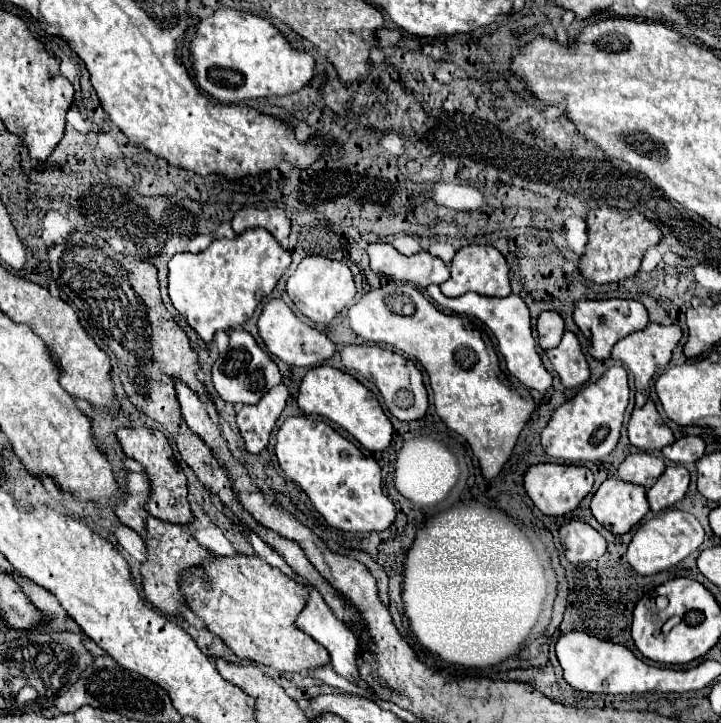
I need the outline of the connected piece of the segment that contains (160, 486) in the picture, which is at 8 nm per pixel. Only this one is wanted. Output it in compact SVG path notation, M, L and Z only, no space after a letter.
M120 429L116 433L124 453L130 459L136 459L148 473L150 483L152 483L152 495L146 503L146 511L150 515L154 515L156 519L168 521L168 523L178 523L178 525L188 525L194 521L190 503L188 503L188 489L186 489L186 475L182 471L182 467L178 465L178 461L174 459L172 447L168 437L162 431L156 429Z

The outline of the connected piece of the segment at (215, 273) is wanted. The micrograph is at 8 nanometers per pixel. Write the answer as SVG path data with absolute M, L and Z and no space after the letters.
M248 229L246 233L234 239L214 239L206 251L200 253L176 253L170 263L168 277L168 295L176 311L186 319L186 323L206 341L214 339L216 331L234 331L242 327L252 313L256 311L260 299L270 295L276 287L278 279L290 267L290 253L282 249L282 245L266 233L266 229Z

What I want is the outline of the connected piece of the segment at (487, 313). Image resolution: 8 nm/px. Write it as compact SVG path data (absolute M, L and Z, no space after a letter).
M430 285L428 295L442 305L444 309L450 309L458 315L472 315L478 317L484 325L490 327L490 331L498 339L498 349L506 359L508 371L528 389L536 391L546 391L552 385L552 375L546 371L540 355L536 353L536 341L532 337L532 325L530 325L530 313L526 303L518 295L508 295L508 297L482 297L478 293L464 293L462 297L444 297L438 285Z

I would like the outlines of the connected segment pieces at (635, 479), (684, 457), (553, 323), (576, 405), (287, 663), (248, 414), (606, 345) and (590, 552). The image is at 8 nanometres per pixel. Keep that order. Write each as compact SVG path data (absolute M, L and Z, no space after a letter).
M632 453L620 463L618 477L626 483L634 483L650 489L664 473L664 467L666 465L660 457L654 457L650 453Z
M682 437L662 449L662 455L674 463L696 463L704 455L704 441L700 437Z
M542 311L536 329L538 329L538 343L542 349L556 347L564 335L564 319L556 311Z
M610 367L596 383L584 387L576 397L560 405L542 431L542 447L550 457L568 463L598 461L610 455L620 439L624 411L628 407L628 375L624 367Z
M246 555L214 557L210 563L204 563L200 569L198 567L190 569L184 575L182 591L188 599L188 607L198 617L204 619L208 631L216 633L242 659L268 665L284 673L308 673L312 669L326 667L330 663L326 649L294 625L298 613L306 607L308 589L302 583L286 577L282 571L266 565L266 561L262 561L260 557L246 557Z
M284 383L276 385L266 393L256 405L244 405L238 415L238 427L244 445L250 453L260 453L266 449L270 433L288 401L288 389Z
M580 299L574 309L574 321L580 327L582 335L590 341L590 355L598 361L604 361L610 357L614 343L618 343L626 335L630 335L634 331L642 331L646 327L648 313L642 303L630 301L630 299L600 299L600 301Z
M570 521L560 527L560 541L570 563L586 563L606 553L606 539L584 521Z

